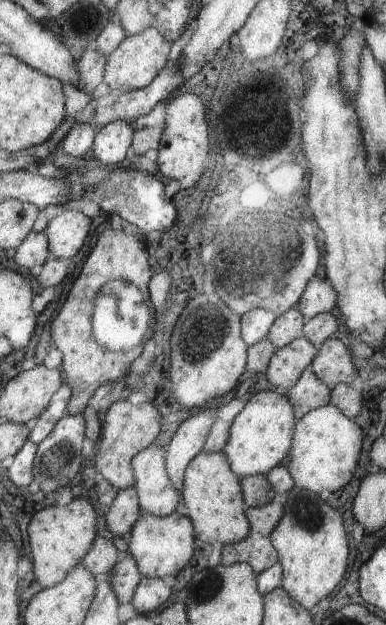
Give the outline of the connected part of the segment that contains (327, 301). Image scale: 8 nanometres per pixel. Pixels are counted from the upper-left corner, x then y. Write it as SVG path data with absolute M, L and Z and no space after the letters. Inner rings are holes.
M321 275L319 279L313 279L313 283L309 283L307 291L303 293L301 301L295 307L309 321L319 313L329 313L335 305L337 305L337 293L331 287L331 283Z

